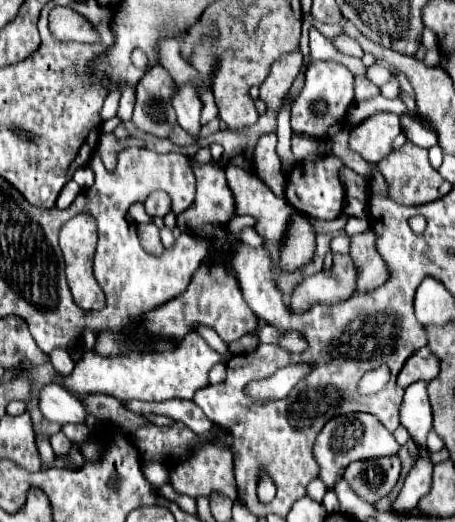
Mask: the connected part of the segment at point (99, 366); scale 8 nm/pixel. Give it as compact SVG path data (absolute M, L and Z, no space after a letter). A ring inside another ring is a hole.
M195 332L187 334L173 350L143 350L135 354L121 354L115 358L99 356L91 350L75 364L71 374L57 374L55 382L73 394L103 392L125 400L167 400L167 398L193 398L195 390L209 384L209 370L221 362L221 356Z

